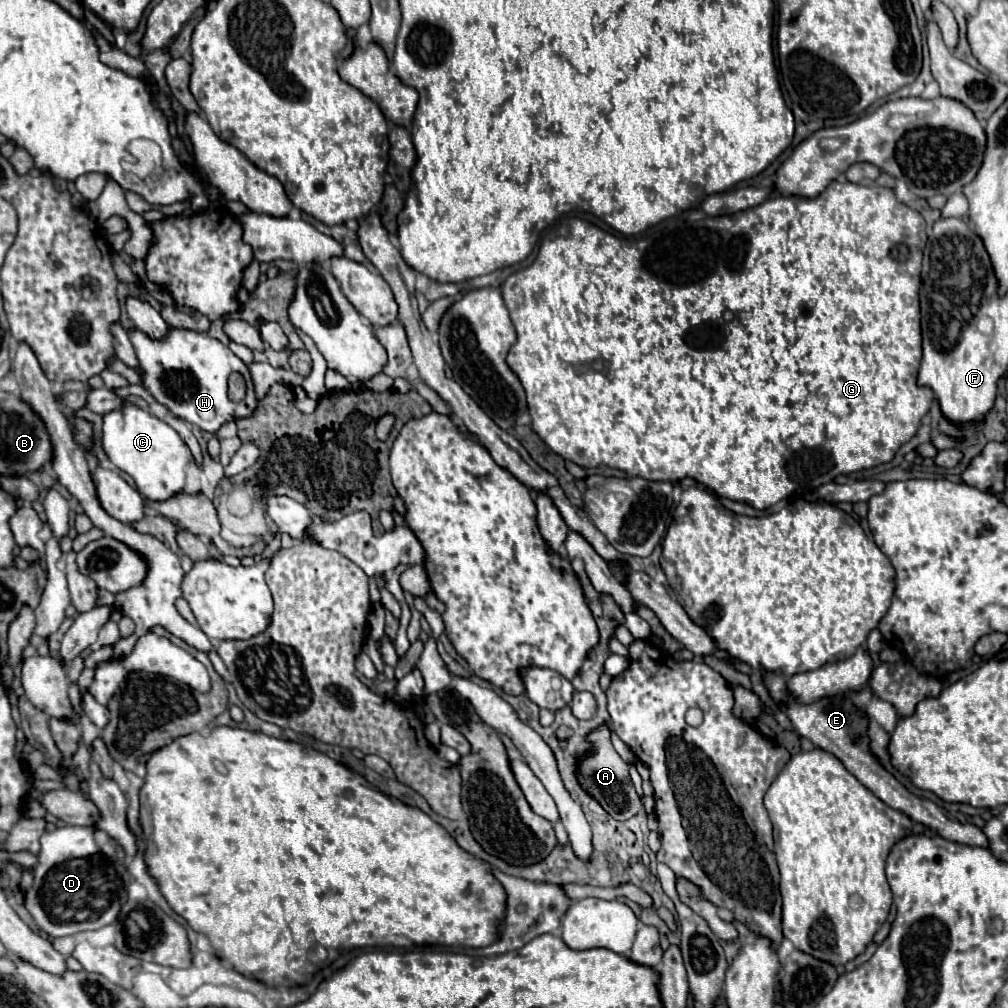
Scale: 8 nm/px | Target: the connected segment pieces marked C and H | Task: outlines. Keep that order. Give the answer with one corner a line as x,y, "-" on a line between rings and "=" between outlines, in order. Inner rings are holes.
123,401
119,409
103,415
101,443
111,463
133,477
139,493
145,499
163,501
183,491
185,467
193,461
193,455
181,437
149,411
137,407
131,401
=
131,327
127,333
139,359
137,371
141,377
141,385
175,417
197,425
203,431
215,433
223,423
251,417
257,409
259,401
255,397
247,365
221,341
209,337
207,333
179,327
169,327
163,339
151,339
147,333
135,327
-
231,371
243,373
247,381
247,395
239,403
233,403
227,397
227,377

